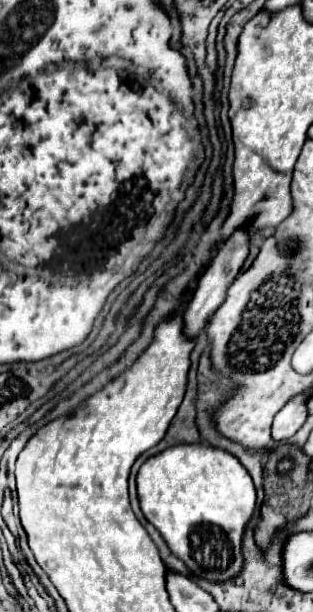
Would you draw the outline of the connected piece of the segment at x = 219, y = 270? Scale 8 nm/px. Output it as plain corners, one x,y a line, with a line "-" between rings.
237,230
223,246
223,250
219,250
219,254
215,256
215,260
211,262
211,266
205,270
205,274
199,278
199,286
193,294
193,300
189,302
187,310
185,310
185,326
187,326
187,334
191,336
197,336
207,324
209,324
209,318
213,316
213,312
217,310
217,306
223,304
223,298
225,298
225,292
229,288
229,284
233,282
233,278
239,274
245,258
249,254
249,234
247,230

